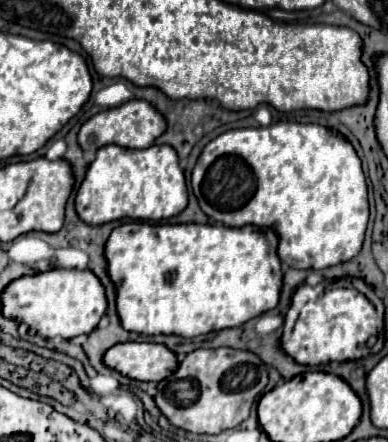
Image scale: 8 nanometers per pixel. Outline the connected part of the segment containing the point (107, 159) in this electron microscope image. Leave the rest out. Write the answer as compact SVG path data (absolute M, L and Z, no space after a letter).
M115 144L101 146L95 154L95 160L87 166L87 174L75 196L75 210L79 218L91 226L105 224L111 220L163 220L177 216L187 206L187 184L183 170L179 168L177 152L167 144L153 144L145 150L131 150Z

